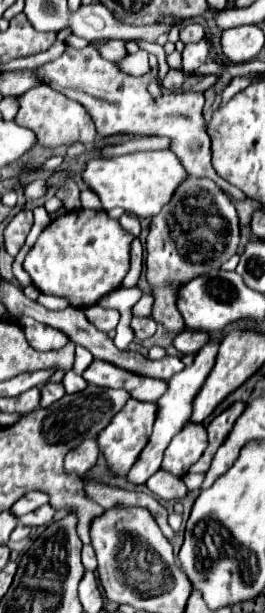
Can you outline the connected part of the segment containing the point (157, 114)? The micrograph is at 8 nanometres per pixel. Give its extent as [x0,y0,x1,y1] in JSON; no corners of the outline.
[38,44,246,200]

